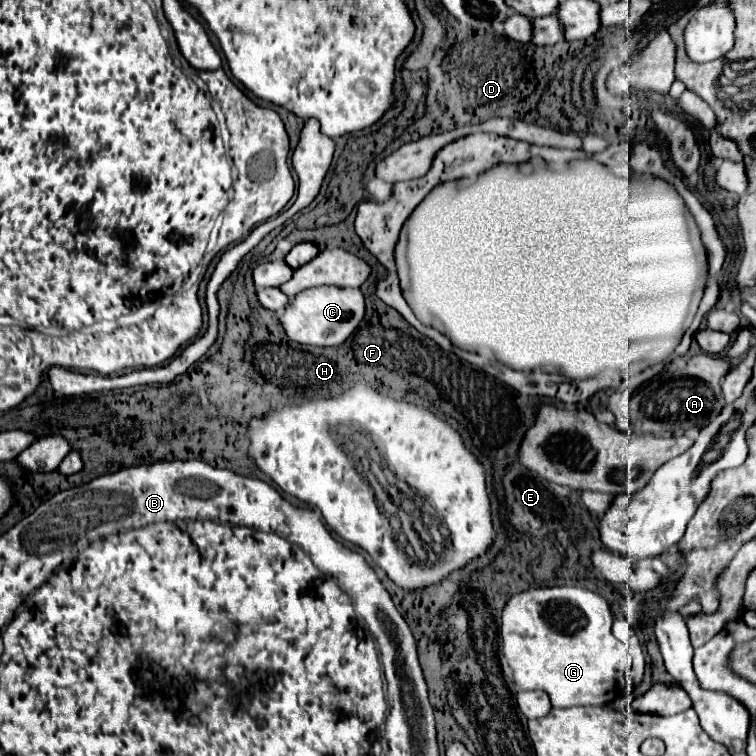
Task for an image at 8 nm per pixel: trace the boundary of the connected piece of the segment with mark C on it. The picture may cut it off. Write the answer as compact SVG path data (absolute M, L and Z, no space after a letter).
M312 287L300 291L278 315L290 341L316 347L340 347L364 319L364 297L360 289Z

